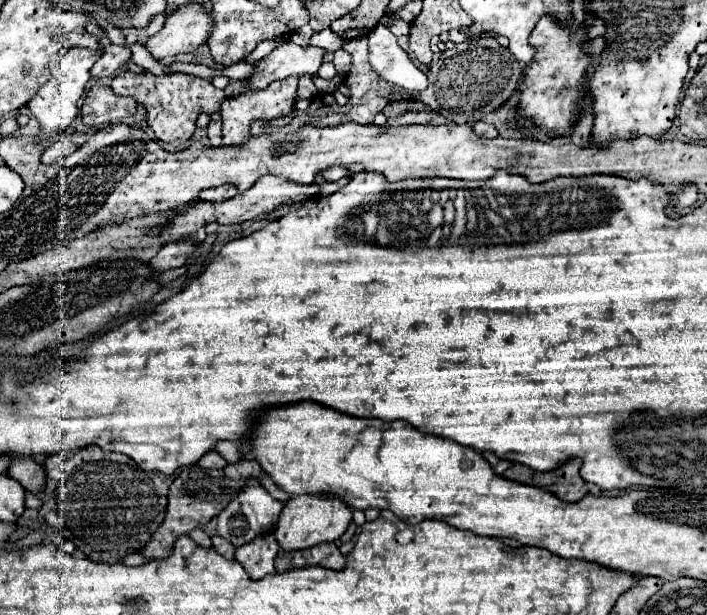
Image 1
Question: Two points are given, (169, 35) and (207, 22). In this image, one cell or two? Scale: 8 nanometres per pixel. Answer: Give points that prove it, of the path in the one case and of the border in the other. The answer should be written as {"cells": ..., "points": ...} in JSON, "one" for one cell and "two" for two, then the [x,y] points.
{"cells":"one","points":[[189,31]]}

